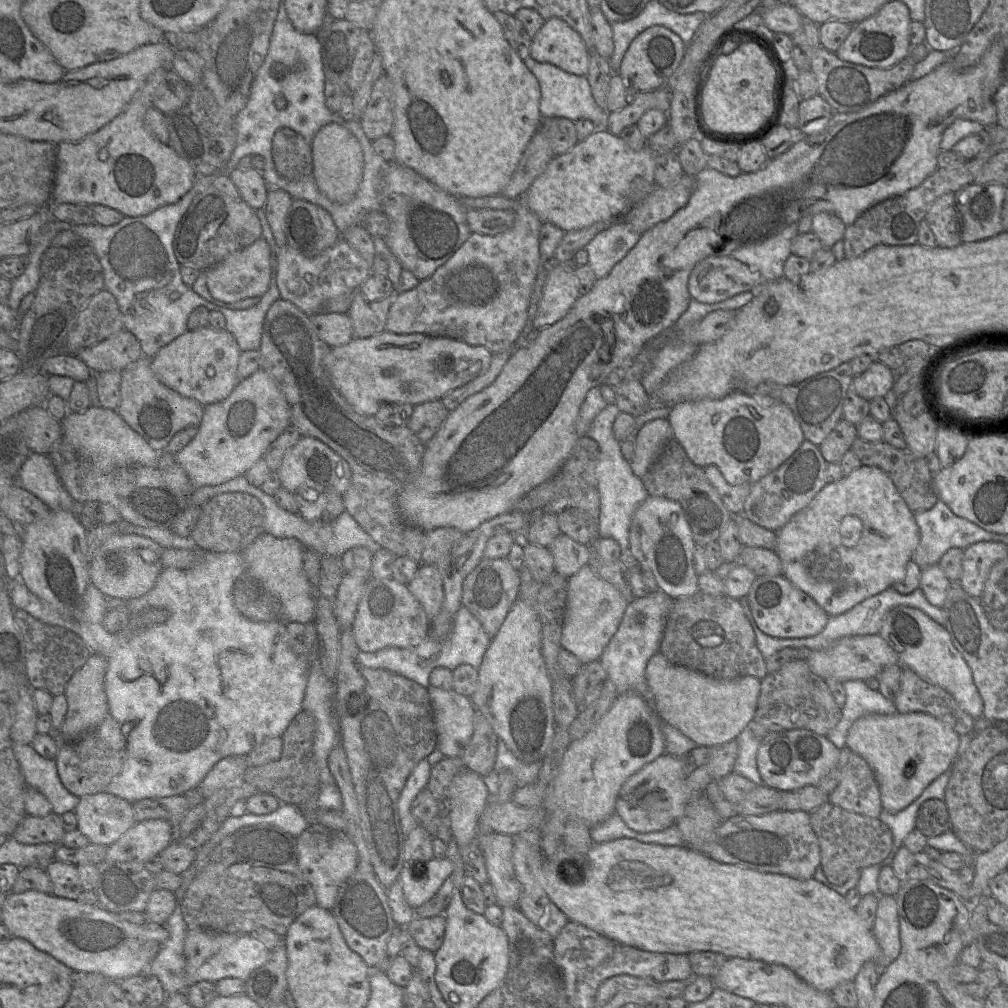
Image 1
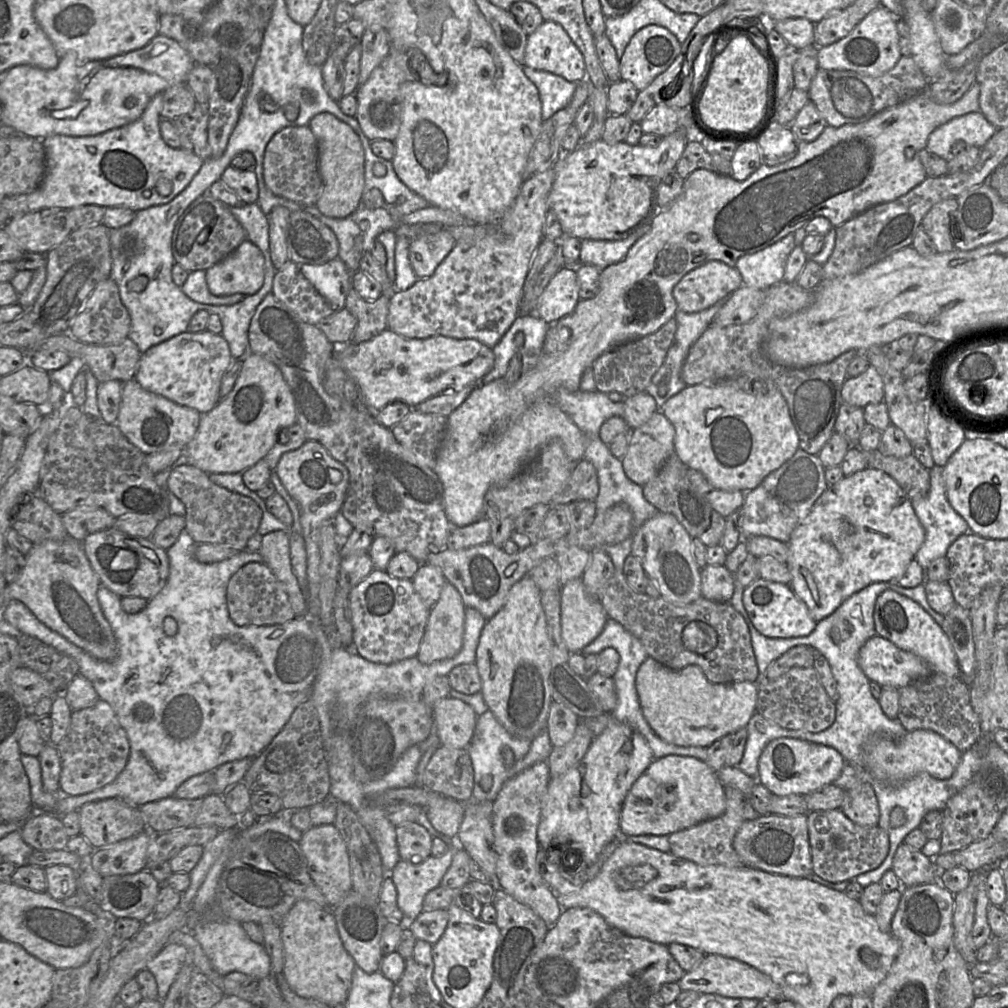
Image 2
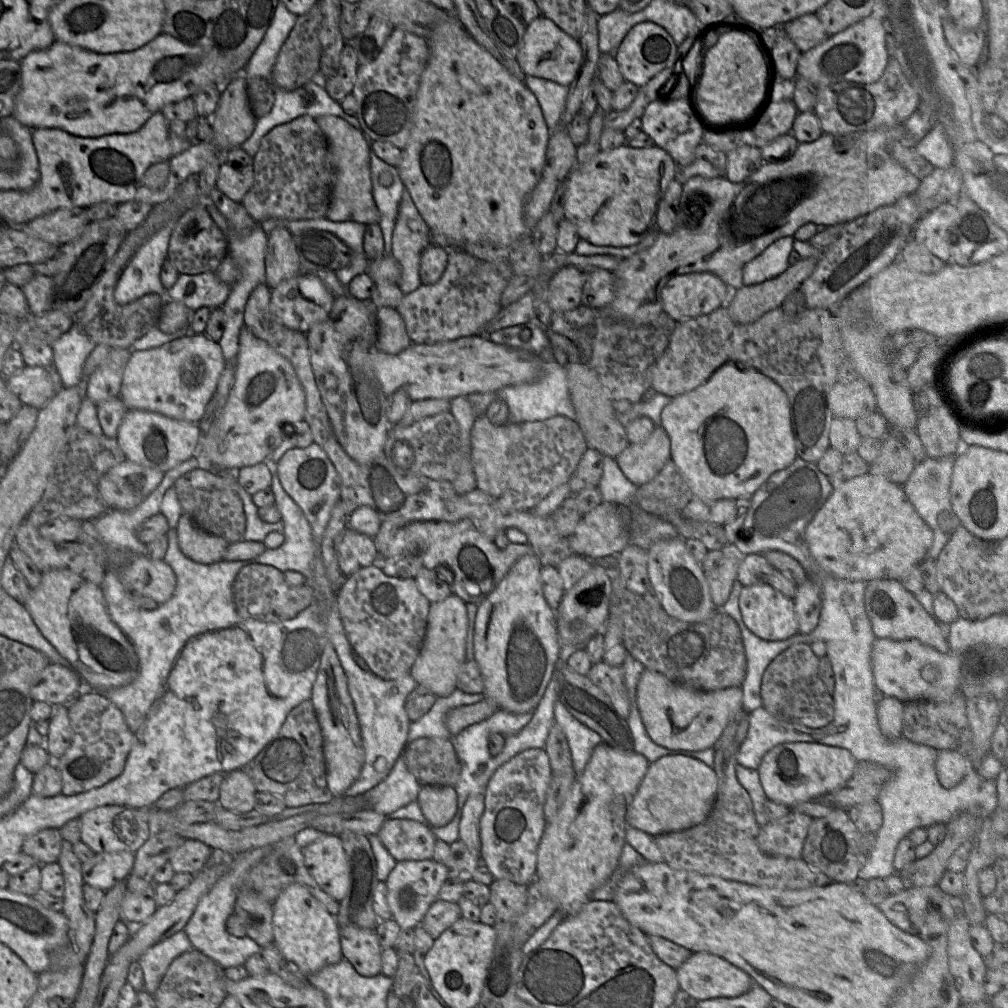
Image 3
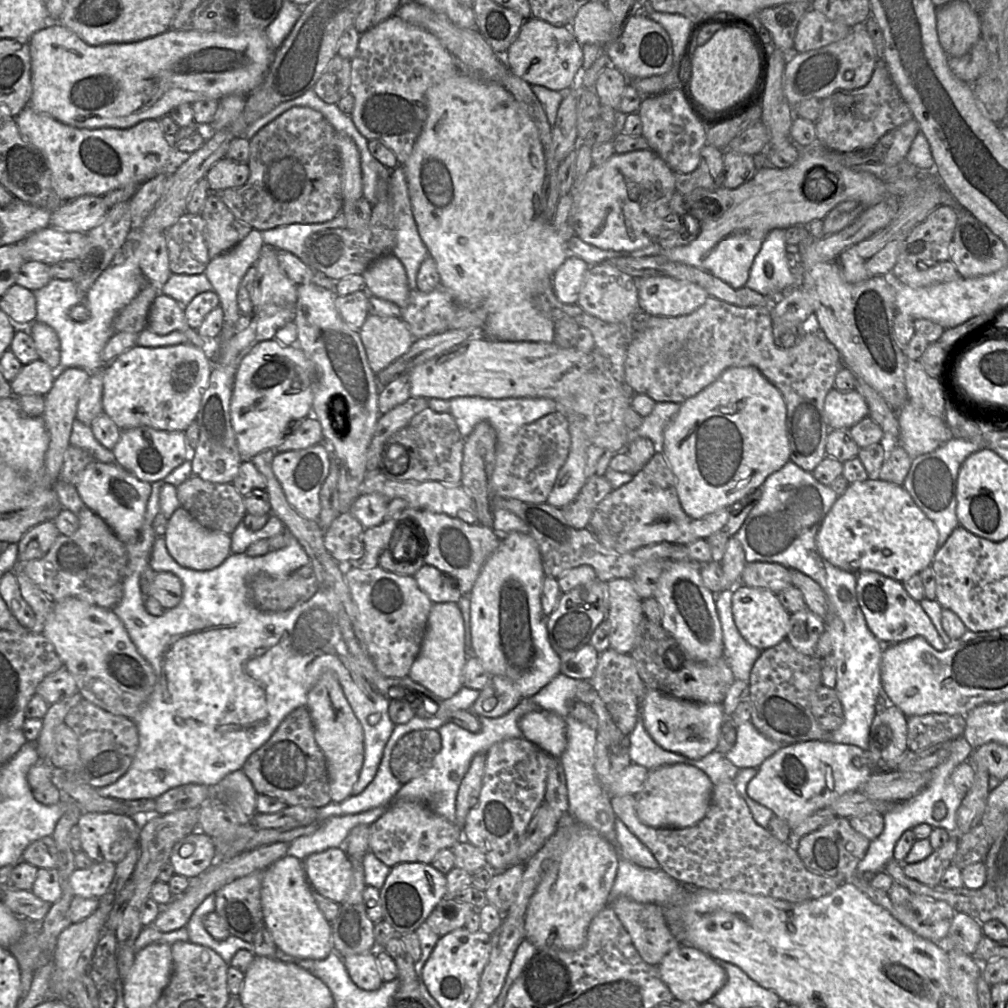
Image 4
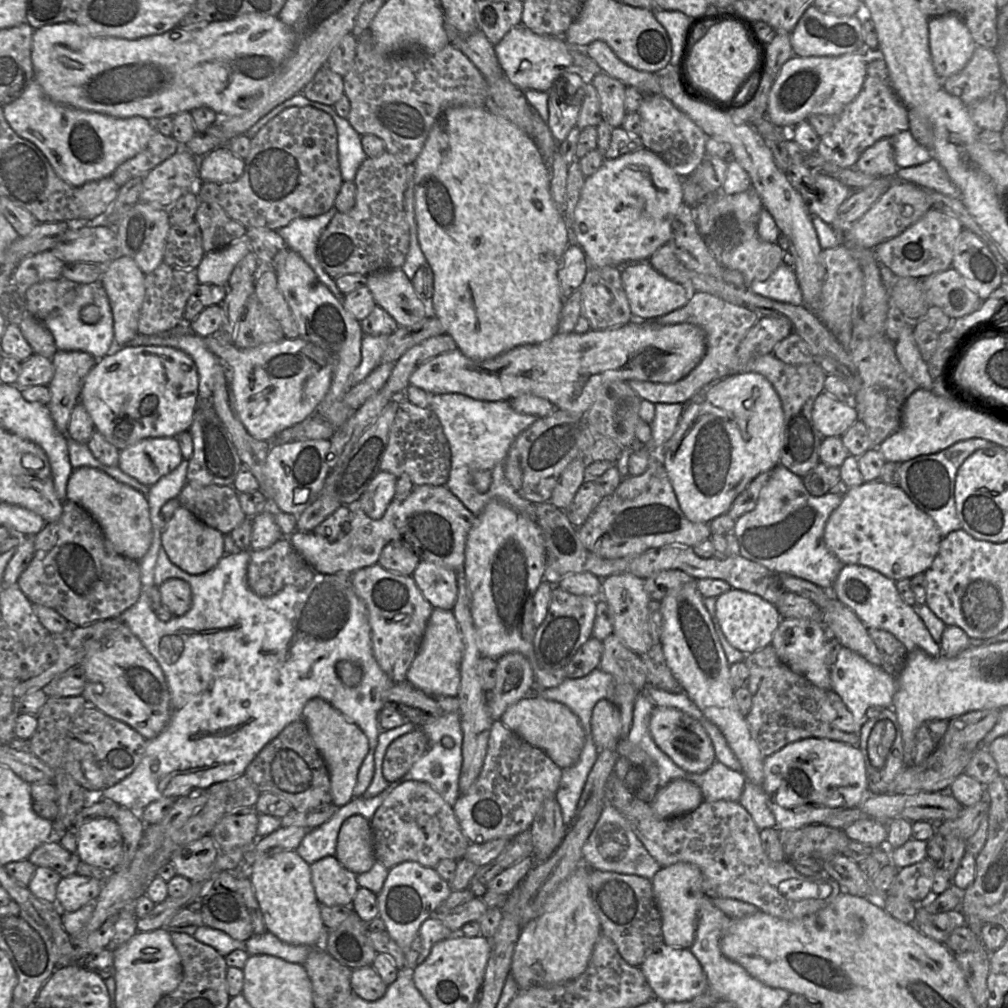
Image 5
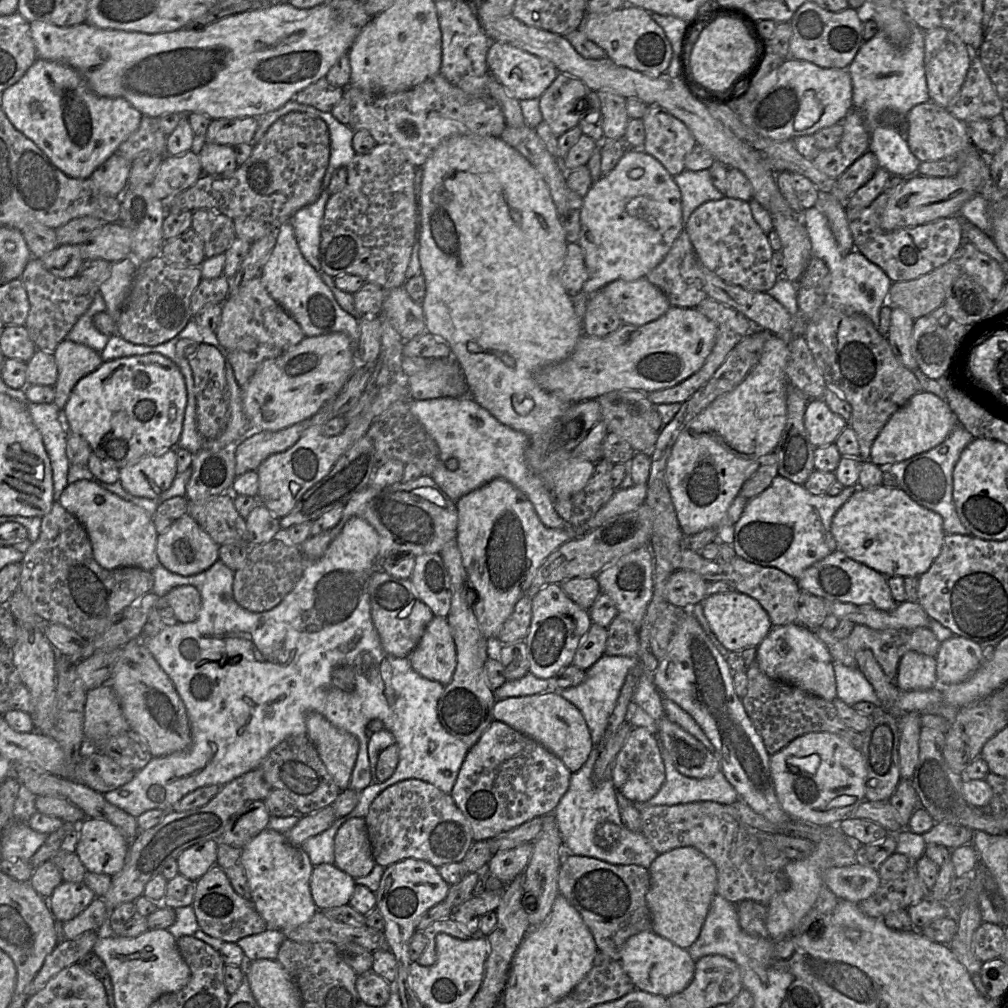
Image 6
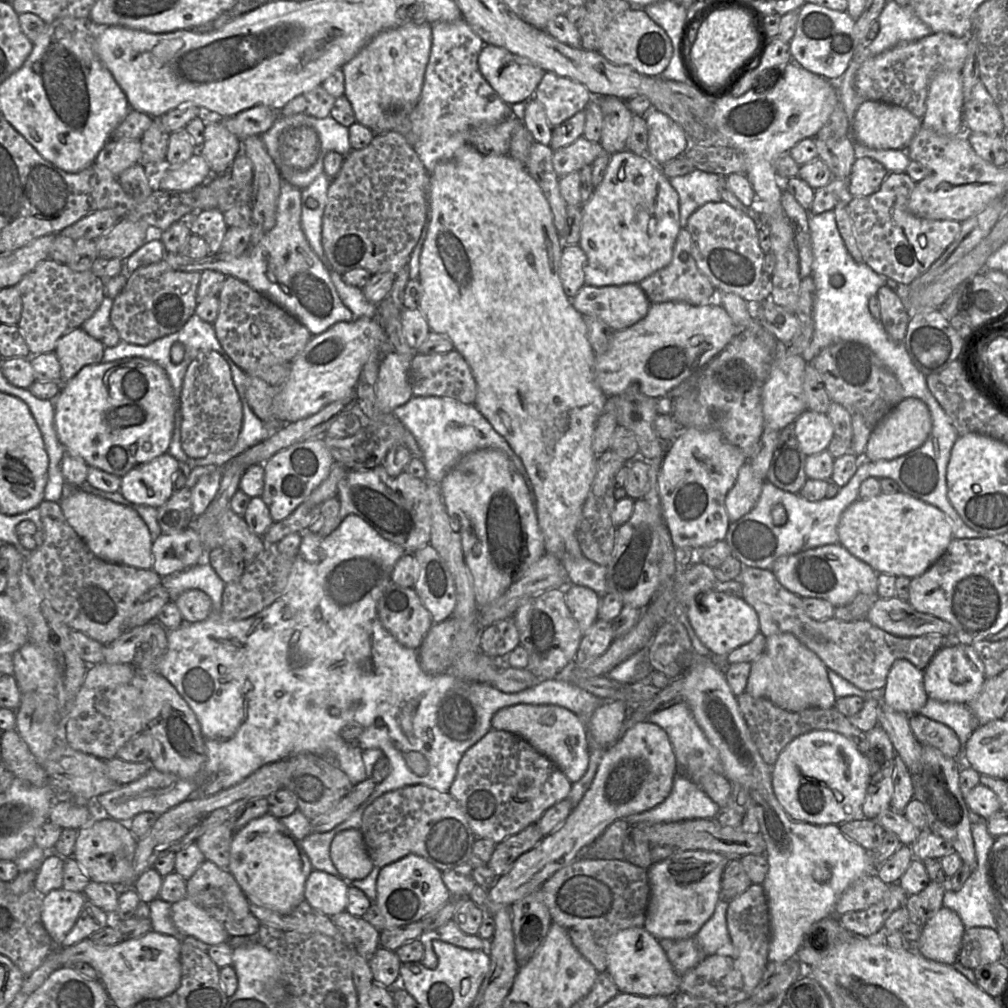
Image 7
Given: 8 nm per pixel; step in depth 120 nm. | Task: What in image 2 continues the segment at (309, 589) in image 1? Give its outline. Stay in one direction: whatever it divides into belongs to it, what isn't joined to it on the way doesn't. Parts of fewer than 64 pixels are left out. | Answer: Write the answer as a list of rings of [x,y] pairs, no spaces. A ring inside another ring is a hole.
[[[272,531],[253,541],[263,562],[284,586],[296,617],[307,614],[307,602],[293,573],[290,559],[290,537],[286,531]]]

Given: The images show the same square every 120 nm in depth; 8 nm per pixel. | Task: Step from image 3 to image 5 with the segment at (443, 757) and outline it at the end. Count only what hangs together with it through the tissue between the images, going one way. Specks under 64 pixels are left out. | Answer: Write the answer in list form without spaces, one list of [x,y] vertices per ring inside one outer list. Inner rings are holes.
[[[420,728],[399,736],[386,750],[383,776],[389,783],[402,778],[428,749],[429,739]]]

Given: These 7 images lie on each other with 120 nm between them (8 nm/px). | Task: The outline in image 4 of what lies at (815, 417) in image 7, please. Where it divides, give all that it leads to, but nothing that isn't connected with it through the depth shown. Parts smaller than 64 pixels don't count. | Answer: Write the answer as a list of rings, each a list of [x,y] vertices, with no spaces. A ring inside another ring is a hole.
[[[832,388],[825,398],[824,412],[830,429],[850,429],[869,415],[865,399],[855,389],[842,392]]]

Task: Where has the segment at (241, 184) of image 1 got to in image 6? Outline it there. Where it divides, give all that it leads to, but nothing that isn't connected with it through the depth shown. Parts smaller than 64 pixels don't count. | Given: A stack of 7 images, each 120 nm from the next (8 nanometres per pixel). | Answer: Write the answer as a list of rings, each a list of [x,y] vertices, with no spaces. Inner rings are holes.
[[[200,141],[199,157],[204,174],[219,175],[237,169],[234,148]]]

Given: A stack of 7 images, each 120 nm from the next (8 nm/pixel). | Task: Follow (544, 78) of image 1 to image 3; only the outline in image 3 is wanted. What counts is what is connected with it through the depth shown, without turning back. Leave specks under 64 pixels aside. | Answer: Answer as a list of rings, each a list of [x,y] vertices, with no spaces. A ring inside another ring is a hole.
[[[526,76],[524,84],[536,97],[548,129],[550,131],[557,129],[565,108],[568,88],[532,76]]]

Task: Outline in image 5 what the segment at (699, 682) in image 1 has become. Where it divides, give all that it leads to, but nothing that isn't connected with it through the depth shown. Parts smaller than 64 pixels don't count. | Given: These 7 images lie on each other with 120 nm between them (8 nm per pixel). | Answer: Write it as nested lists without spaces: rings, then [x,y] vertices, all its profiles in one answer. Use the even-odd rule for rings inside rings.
[[[655,705],[649,730],[657,746],[687,772],[703,773],[717,761],[712,741],[701,723],[678,709]]]

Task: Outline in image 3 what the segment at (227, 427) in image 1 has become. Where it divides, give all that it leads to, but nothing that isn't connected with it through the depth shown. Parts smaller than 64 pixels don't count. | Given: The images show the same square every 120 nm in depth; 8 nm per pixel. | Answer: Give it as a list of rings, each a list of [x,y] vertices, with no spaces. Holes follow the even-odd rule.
[[[244,325],[239,335],[239,351],[236,361],[235,380],[227,403],[221,414],[211,424],[207,433],[201,433],[197,450],[199,467],[205,470],[237,471],[240,468],[265,462],[284,440],[282,432],[292,431],[287,424],[304,419],[305,392],[291,363],[264,340],[259,339]]]

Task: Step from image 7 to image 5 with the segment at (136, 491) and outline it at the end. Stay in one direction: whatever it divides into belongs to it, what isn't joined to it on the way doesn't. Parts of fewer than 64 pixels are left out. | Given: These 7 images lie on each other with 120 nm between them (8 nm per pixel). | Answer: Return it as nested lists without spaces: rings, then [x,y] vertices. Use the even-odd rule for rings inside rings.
[[[176,437],[146,438],[119,451],[118,467],[138,482],[152,486],[182,460]]]

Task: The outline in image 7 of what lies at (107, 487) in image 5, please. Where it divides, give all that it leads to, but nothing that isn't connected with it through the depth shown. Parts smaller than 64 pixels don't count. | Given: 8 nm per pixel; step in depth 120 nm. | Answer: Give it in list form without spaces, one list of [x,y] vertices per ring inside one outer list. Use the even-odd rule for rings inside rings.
[[[86,492],[74,493],[58,503],[69,525],[96,557],[139,569],[152,568],[153,539],[146,523],[134,509]]]

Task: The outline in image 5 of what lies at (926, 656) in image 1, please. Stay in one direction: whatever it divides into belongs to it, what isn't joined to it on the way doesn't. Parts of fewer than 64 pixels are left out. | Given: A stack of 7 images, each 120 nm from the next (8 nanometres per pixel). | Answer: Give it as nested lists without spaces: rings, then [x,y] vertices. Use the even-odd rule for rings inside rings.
[[[844,565],[837,576],[831,594],[850,608],[867,628],[877,628],[893,634],[911,652],[923,649],[932,657],[941,656],[940,644],[931,636],[914,606],[906,604],[900,596],[896,581],[862,565]]]

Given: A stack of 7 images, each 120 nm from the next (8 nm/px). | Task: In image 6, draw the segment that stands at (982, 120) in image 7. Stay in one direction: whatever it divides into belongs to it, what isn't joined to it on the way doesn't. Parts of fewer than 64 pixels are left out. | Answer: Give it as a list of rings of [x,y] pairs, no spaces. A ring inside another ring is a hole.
[[[978,52],[972,58],[958,95],[946,109],[964,123],[1001,114],[1001,99],[980,61]]]

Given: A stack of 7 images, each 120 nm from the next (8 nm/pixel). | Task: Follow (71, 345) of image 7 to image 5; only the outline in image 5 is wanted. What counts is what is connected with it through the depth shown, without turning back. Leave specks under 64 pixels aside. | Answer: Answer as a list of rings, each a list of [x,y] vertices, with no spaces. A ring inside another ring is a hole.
[[[57,350],[51,360],[54,376],[48,385],[50,400],[47,406],[56,428],[66,434],[72,410],[79,402],[83,382],[97,359],[82,351]]]

